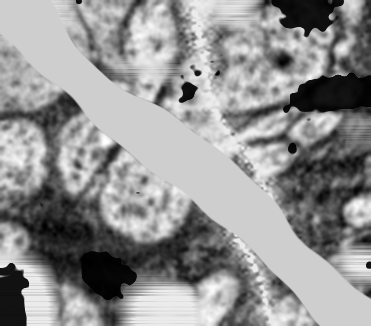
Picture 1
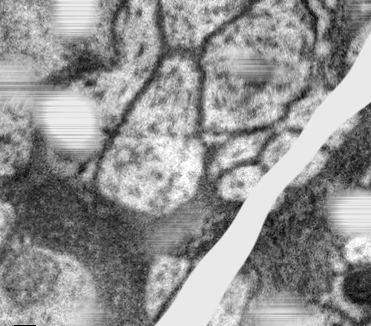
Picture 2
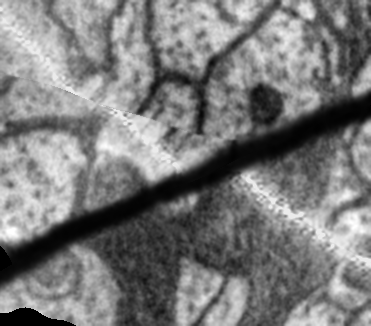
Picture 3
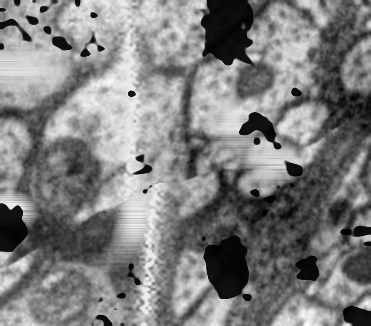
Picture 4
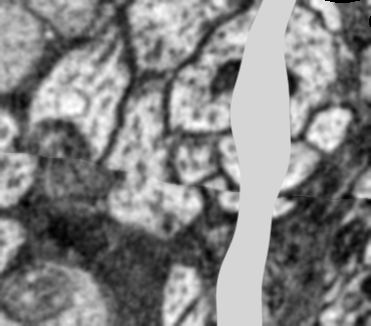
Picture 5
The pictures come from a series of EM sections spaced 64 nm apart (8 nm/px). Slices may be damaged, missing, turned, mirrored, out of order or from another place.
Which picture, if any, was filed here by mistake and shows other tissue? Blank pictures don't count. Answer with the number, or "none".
none

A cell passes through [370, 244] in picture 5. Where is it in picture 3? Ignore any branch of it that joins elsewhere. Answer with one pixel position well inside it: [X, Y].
[357, 225]

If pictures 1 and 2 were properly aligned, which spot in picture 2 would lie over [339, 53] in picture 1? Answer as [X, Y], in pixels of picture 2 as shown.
[316, 58]

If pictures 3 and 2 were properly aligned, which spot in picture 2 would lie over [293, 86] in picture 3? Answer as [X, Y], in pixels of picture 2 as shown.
[284, 54]

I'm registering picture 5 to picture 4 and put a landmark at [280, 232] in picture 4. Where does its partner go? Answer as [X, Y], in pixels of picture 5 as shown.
[294, 250]

